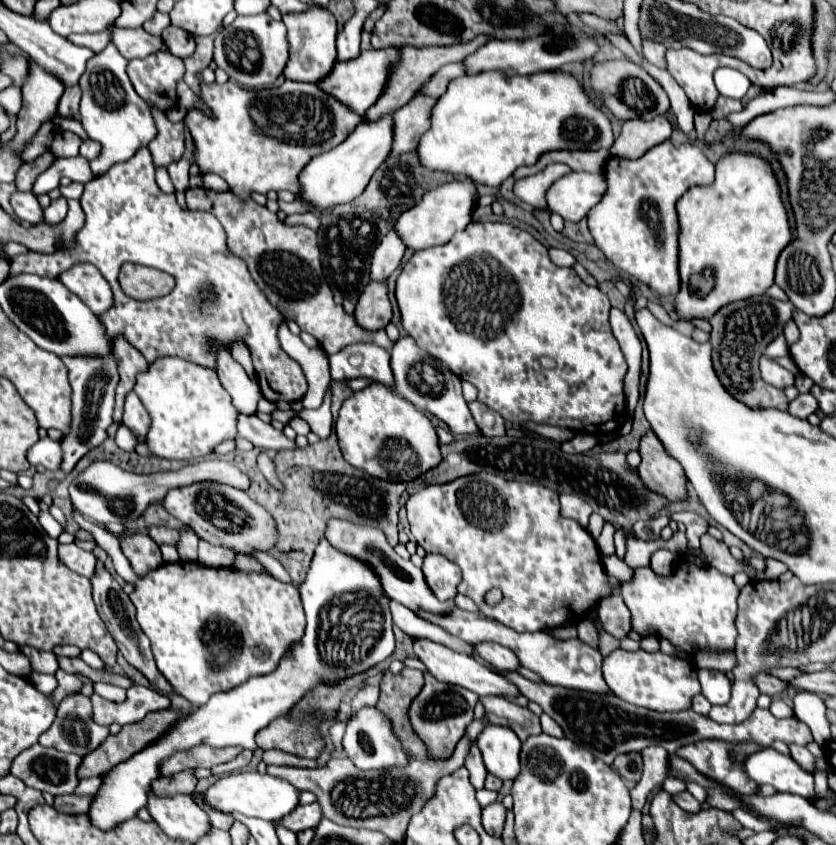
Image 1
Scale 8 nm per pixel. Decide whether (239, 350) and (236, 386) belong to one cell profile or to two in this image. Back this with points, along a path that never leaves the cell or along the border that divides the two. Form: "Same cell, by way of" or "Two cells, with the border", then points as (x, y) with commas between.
Two cells, with the border (230, 348), (233, 358), (245, 369), (247, 376), (249, 376), (251, 380), (256, 380)

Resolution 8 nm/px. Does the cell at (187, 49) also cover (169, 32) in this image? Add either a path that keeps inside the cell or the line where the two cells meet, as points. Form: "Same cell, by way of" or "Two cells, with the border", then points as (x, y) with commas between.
Same cell, by way of (186, 50)

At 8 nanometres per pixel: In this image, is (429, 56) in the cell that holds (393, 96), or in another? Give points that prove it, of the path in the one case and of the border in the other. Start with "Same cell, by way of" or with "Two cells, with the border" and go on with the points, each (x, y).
Same cell, by way of (411, 79)

